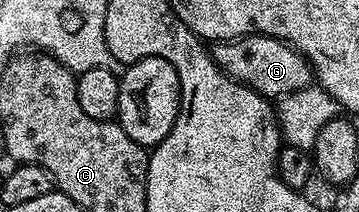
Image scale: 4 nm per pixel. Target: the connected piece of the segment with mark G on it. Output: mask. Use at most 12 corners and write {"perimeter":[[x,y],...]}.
{"perimeter":[[272,36],[211,45],[227,76],[279,101],[314,80],[308,59]]}

